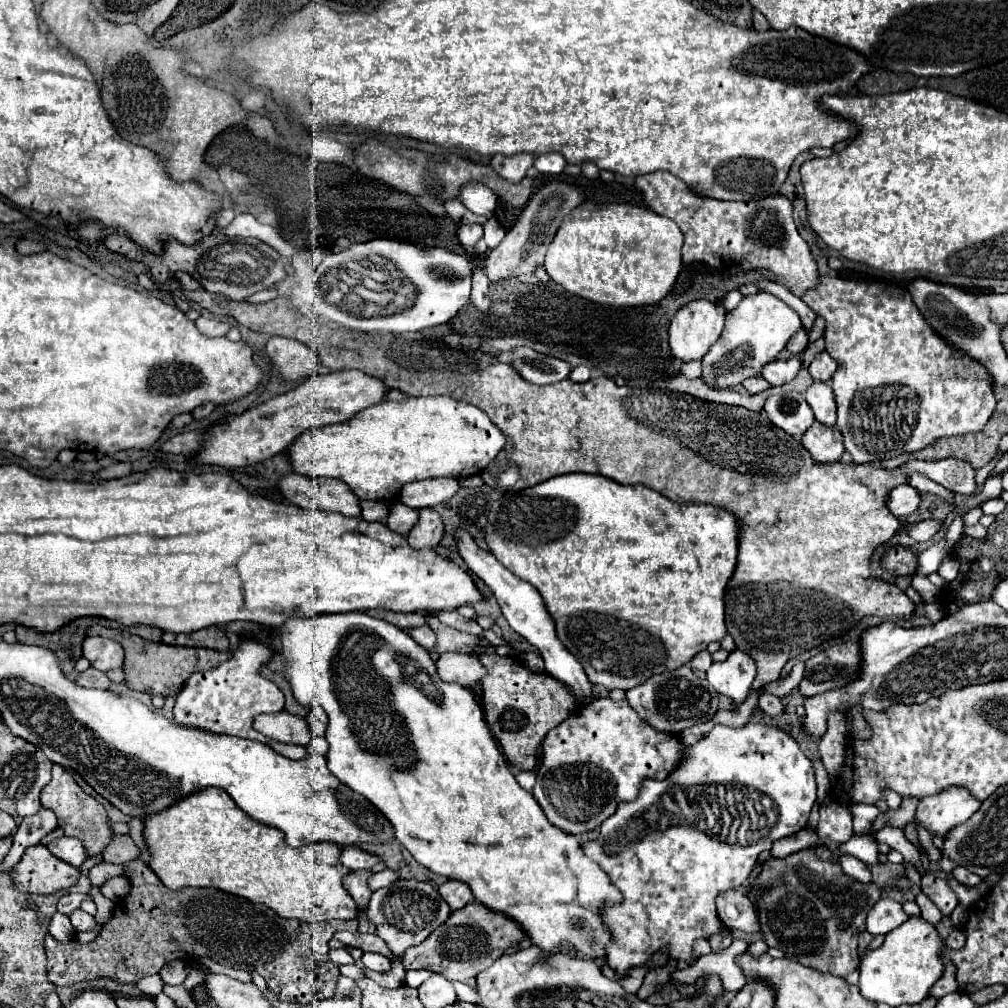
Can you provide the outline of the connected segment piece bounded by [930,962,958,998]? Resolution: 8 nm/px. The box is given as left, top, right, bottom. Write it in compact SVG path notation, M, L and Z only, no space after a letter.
M948 962L948 964L946 964L946 970L944 970L944 974L942 974L942 978L932 986L930 994L942 998L942 996L946 996L946 994L950 994L950 992L956 992L956 990L958 990L956 966L954 966L952 962Z

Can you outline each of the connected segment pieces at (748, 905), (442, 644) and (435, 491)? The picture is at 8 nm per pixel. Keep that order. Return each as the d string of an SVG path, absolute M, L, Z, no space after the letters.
M726 890L718 894L716 906L718 906L718 916L728 928L738 928L748 934L760 932L756 906L746 894L738 890Z
M428 616L428 626L434 628L434 632L438 636L436 652L440 652L440 654L444 654L444 652L476 654L476 650L480 646L480 636L464 634L464 632L458 632L454 628L450 628L450 626L444 626L442 622L438 622L436 616Z
M430 478L422 482L410 482L402 488L398 500L410 508L430 508L450 500L460 488L456 478Z

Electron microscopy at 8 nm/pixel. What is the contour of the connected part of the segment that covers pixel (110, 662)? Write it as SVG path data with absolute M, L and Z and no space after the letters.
M94 636L84 640L84 658L90 660L92 668L108 672L112 668L122 668L124 650L116 640Z

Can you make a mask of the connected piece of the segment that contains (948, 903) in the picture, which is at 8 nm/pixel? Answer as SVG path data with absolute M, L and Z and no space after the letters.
M930 872L922 876L922 892L940 908L944 916L950 916L952 910L958 906L956 892L948 886L948 882L938 876L932 876Z

